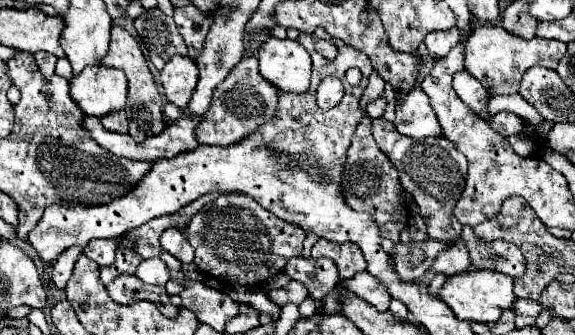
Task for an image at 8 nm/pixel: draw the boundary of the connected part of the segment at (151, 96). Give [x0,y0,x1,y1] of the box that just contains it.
[102,26,166,142]

